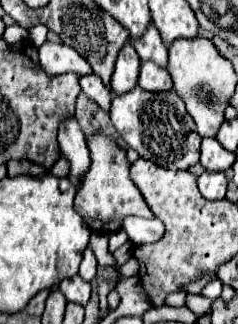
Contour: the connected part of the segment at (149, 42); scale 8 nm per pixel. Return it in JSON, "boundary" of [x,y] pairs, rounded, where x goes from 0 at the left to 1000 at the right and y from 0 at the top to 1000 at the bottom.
{"boundary":[[[647,74],[605,99],[605,111],[588,111],[580,123],[563,123],[555,136],[563,136],[563,148],[571,148],[571,160],[580,160],[580,173],[588,173],[597,191],[639,185],[664,204],[697,210],[697,198],[706,198],[706,148],[681,130],[681,117],[664,105],[664,86]]]}

